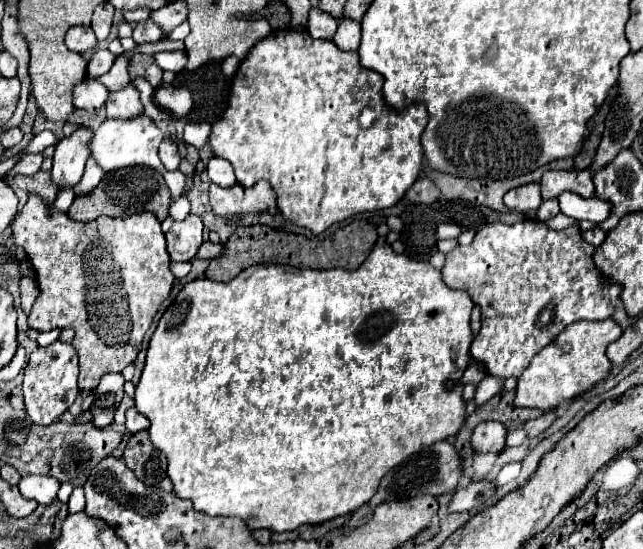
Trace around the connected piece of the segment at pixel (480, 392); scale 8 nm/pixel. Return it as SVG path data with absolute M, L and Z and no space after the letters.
M485 375L485 379L477 385L477 393L475 393L477 405L483 405L489 397L493 397L503 387L503 383L505 383L505 379L501 379L501 377Z

